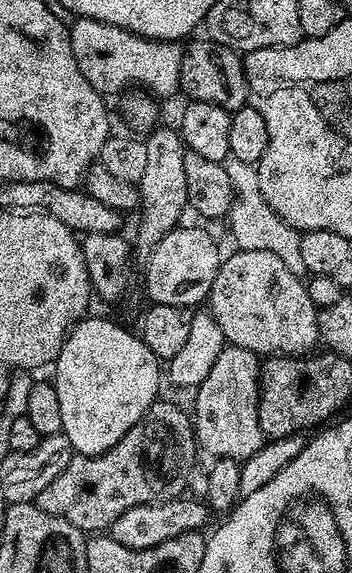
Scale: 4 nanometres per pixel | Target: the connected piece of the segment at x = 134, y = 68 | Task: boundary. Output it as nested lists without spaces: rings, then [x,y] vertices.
[[[88,16],[78,17],[74,21],[75,25],[70,25],[69,31],[71,33],[71,45],[73,46],[73,58],[77,58],[77,66],[81,70],[81,74],[85,74],[85,82],[89,82],[89,86],[93,86],[93,90],[97,90],[100,94],[108,94],[107,92],[119,92],[122,88],[127,88],[130,84],[144,84],[146,91],[152,97],[160,98],[159,96],[176,95],[179,92],[179,79],[181,78],[181,58],[183,57],[183,48],[178,43],[170,40],[146,40],[144,36],[138,36],[135,32],[129,31],[127,28],[121,26],[113,26],[106,24],[100,20],[94,20]]]

